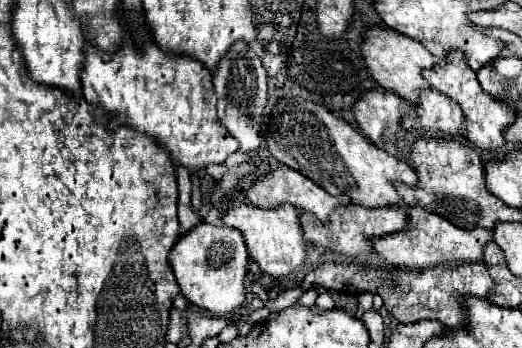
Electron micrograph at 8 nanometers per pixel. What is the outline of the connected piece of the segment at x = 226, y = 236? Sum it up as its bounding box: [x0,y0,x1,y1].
[168,223,250,317]

